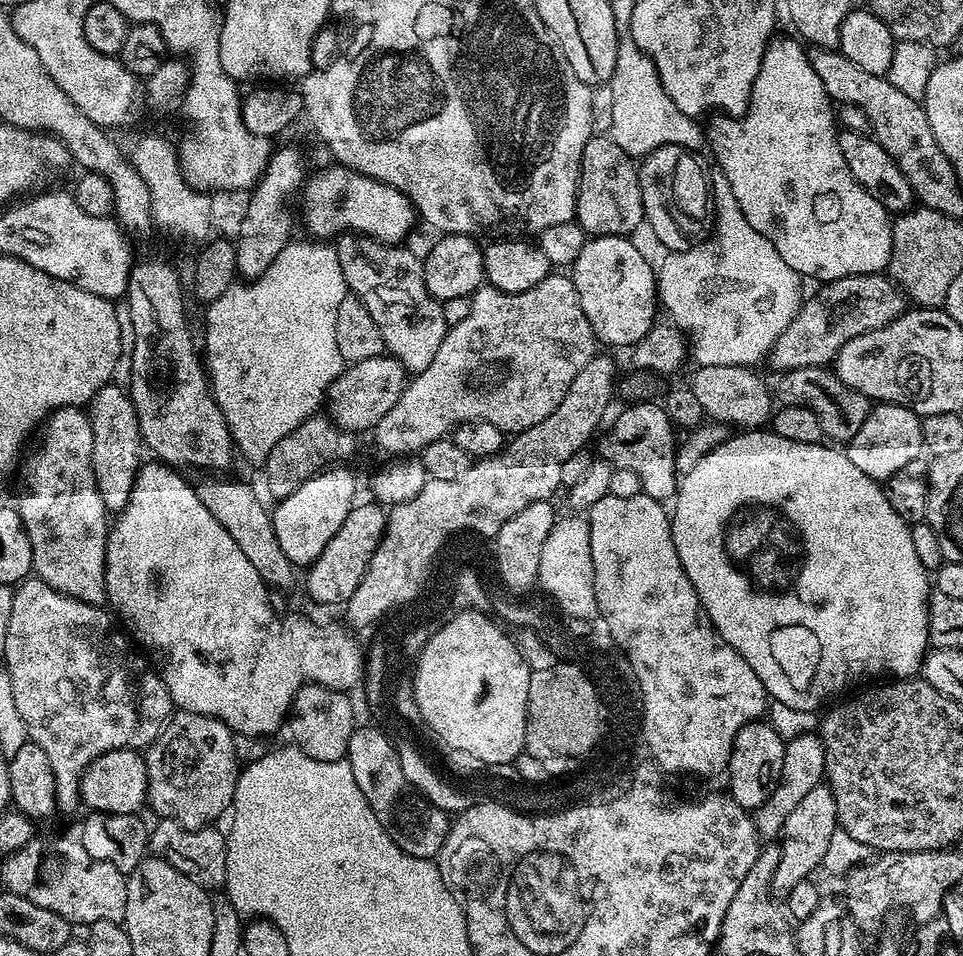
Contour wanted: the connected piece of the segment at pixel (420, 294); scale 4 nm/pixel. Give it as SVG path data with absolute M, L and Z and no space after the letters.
M346 232L334 240L338 254L338 262L342 266L342 274L348 283L349 293L359 296L360 300L370 310L370 318L374 318L374 326L382 334L382 342L387 355L392 356L409 373L419 374L434 362L434 354L438 354L438 346L442 346L444 335L449 327L444 317L444 305L436 300L426 290L424 281L424 266L421 257L415 256L408 246L384 244L369 236L361 236L359 232Z

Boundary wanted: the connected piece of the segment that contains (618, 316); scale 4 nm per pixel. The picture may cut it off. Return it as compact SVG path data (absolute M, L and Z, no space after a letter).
M593 236L585 239L582 254L570 266L582 314L590 322L601 345L631 349L657 323L658 289L656 272L648 260L631 244L628 236Z

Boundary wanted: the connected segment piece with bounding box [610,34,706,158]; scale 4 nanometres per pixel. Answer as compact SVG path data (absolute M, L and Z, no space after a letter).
M621 35L610 86L614 90L614 122L610 135L628 156L643 158L662 146L682 146L689 150L705 147L705 129L699 128L693 117L682 114L682 110L670 102L670 94L666 94L651 56L632 41L631 35Z

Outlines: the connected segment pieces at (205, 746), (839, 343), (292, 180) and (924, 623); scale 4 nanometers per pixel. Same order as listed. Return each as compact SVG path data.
M177 711L164 726L159 738L149 744L144 756L144 764L148 768L147 807L157 812L157 817L173 819L184 828L199 829L215 825L220 815L227 813L232 807L238 763L236 764L236 744L231 728L220 720L202 714Z
M873 274L870 276L847 276L841 280L833 280L825 283L812 296L803 301L798 314L790 322L778 338L778 342L768 353L767 363L772 364L776 374L802 370L803 368L824 368L835 361L836 355L850 342L850 338L858 338L870 330L878 330L890 322L894 322L906 311L906 297L900 287L887 275Z
M278 148L273 151L270 162L251 189L249 210L242 221L241 232L235 237L236 271L245 281L258 279L266 270L270 270L270 262L282 254L288 244L293 243L292 236L292 199L306 183L310 168L304 165L304 156L296 148Z
M744 430L738 434L732 434L727 443L718 446L714 450L710 450L706 454L704 460L698 462L698 466L691 470L688 476L683 477L679 481L678 491L674 497L674 505L670 512L672 522L672 537L674 538L674 546L678 558L682 562L682 566L686 570L686 578L690 578L690 582L694 586L694 590L698 594L698 598L702 602L702 606L706 610L706 614L712 619L712 625L718 630L718 634L724 641L730 645L738 654L742 654L742 658L746 658L746 662L750 662L750 670L754 670L754 674L758 674L758 678L762 682L762 686L767 690L769 697L775 703L785 704L786 706L794 706L794 710L806 710L807 712L816 712L819 704L827 705L831 696L836 696L843 690L847 684L852 684L855 680L864 680L867 676L880 676L883 672L889 672L892 678L912 678L917 675L924 667L924 658L930 651L930 637L928 634L928 604L930 601L930 573L922 566L921 559L914 551L914 538L912 537L912 529L902 518L898 518L898 514L890 506L890 498L886 498L881 483L877 480L864 476L862 470L858 470L858 466L854 466L854 462L850 462L847 451L838 449L836 446L829 446L827 443L803 444L802 442L790 442L790 438L782 438L778 433L769 431L768 436L760 436L764 434L753 434L751 431Z

